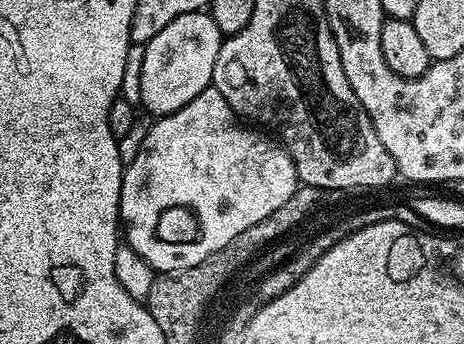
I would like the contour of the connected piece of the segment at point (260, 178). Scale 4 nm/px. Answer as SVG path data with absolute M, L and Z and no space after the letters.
M213 87L200 91L200 95L196 95L196 99L192 99L192 103L180 107L180 111L157 118L151 124L148 136L144 138L144 143L140 146L140 152L137 153L136 159L129 161L122 171L118 215L121 228L124 230L125 244L129 245L132 251L136 251L136 255L140 255L140 259L144 259L159 274L179 273L188 267L196 267L196 263L204 263L204 259L208 259L216 251L228 247L228 243L232 243L232 239L236 239L236 235L240 235L240 231L248 231L248 227L260 223L260 219L268 219L268 215L272 215L272 211L276 211L276 207L288 203L288 199L292 199L292 195L300 188L294 161L290 157L290 152L273 136L265 137L262 133L265 132L254 127L247 127L243 118L239 117L228 103L228 99L224 99L224 95L220 95L220 91Z

